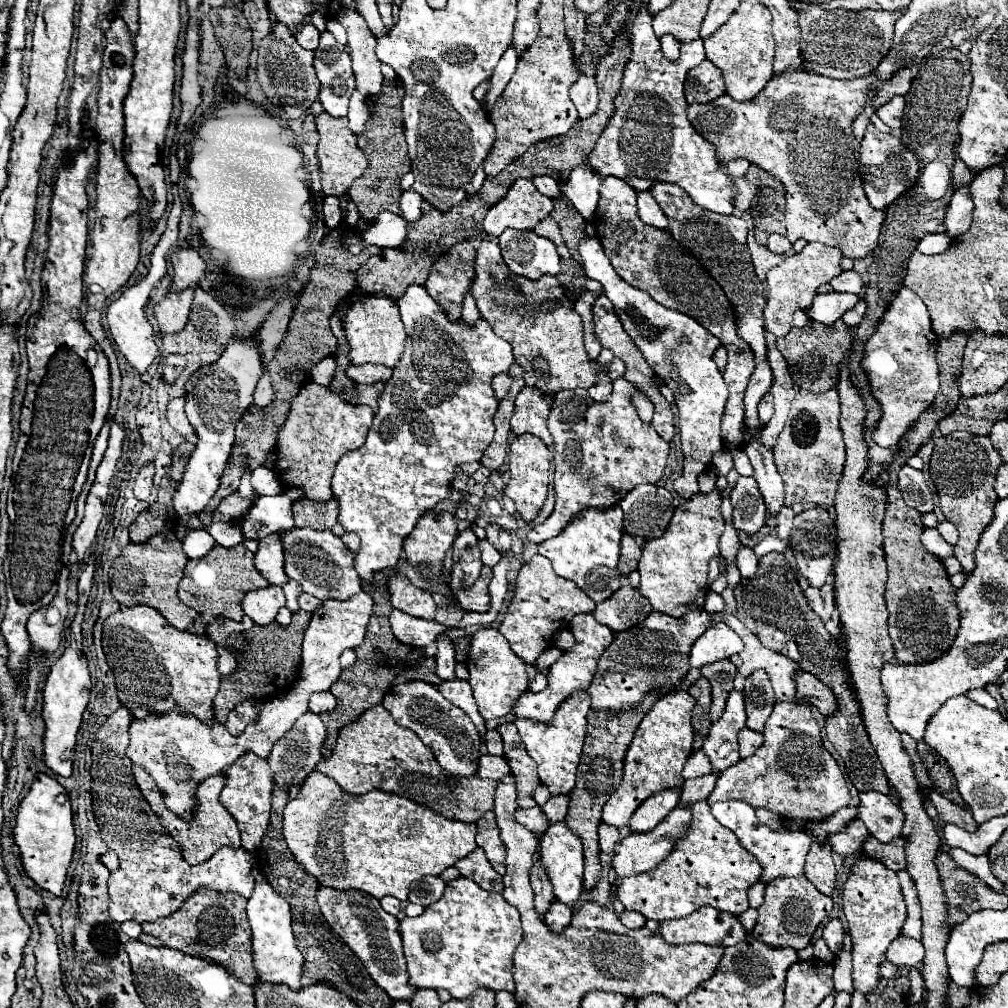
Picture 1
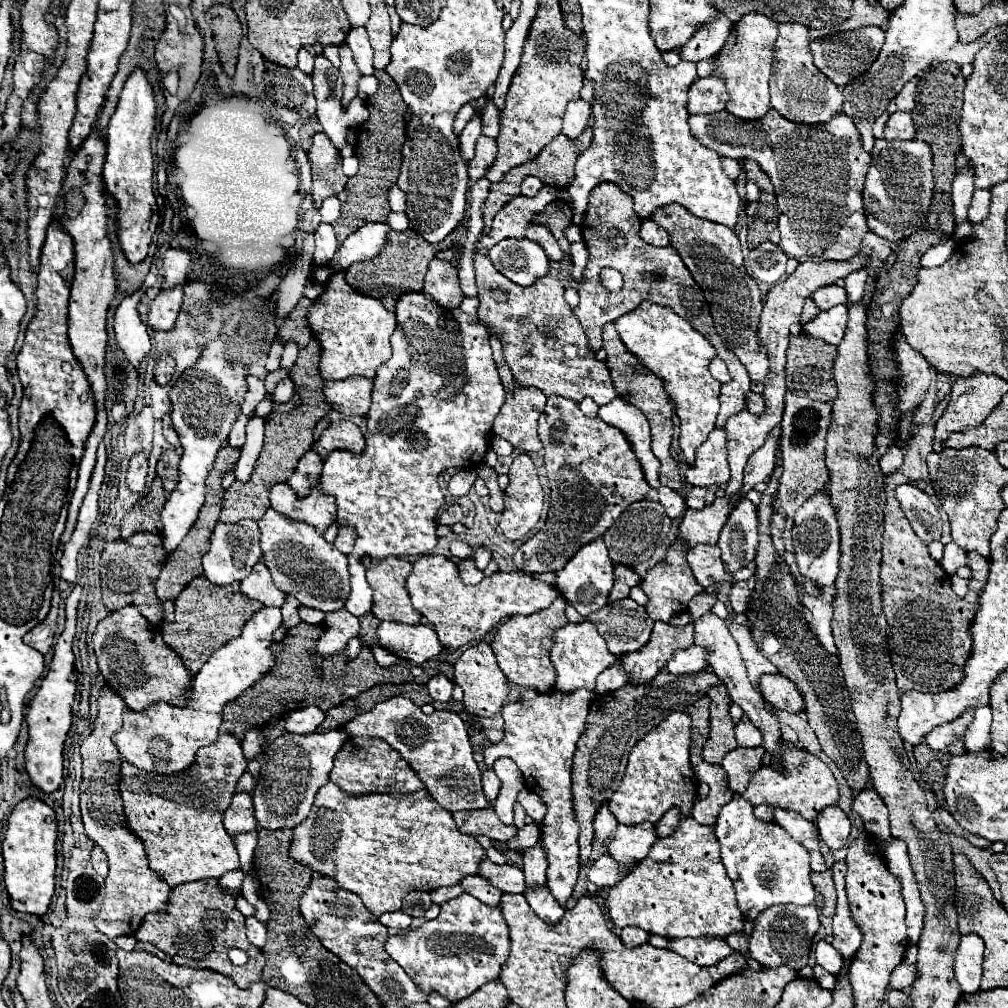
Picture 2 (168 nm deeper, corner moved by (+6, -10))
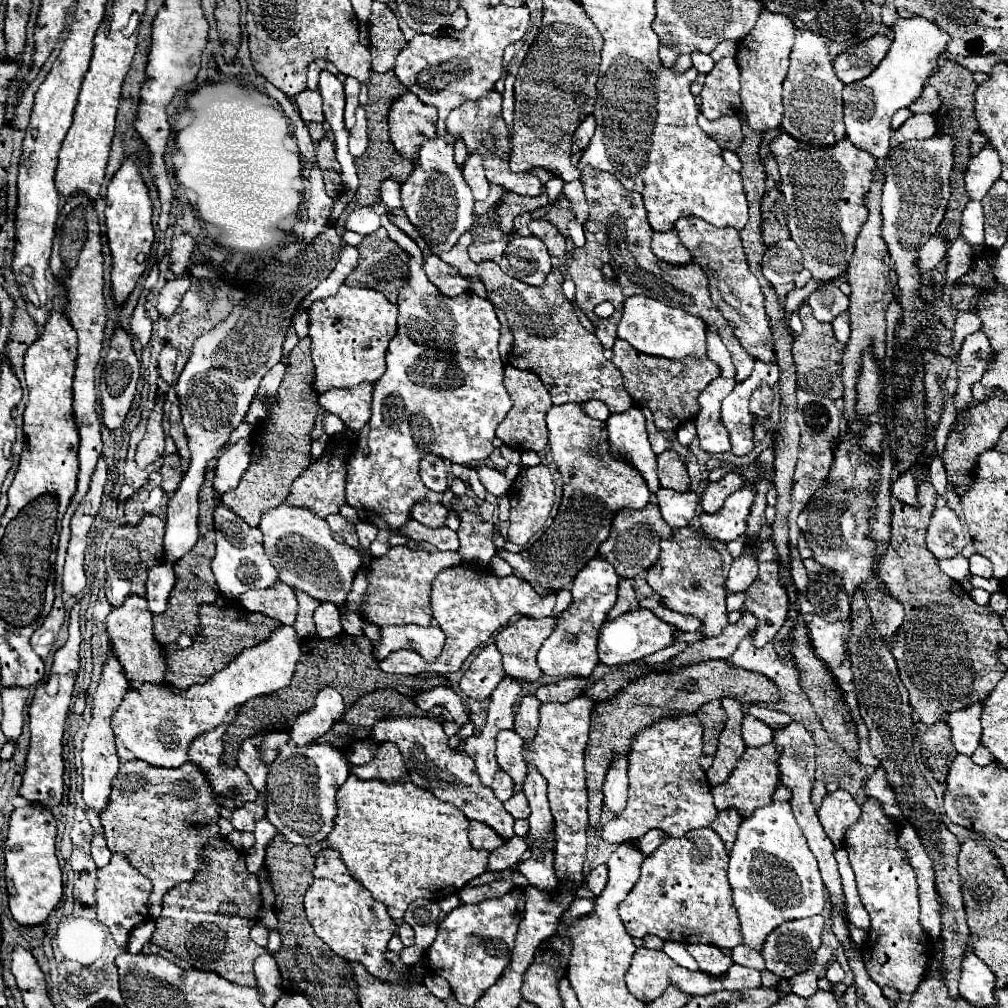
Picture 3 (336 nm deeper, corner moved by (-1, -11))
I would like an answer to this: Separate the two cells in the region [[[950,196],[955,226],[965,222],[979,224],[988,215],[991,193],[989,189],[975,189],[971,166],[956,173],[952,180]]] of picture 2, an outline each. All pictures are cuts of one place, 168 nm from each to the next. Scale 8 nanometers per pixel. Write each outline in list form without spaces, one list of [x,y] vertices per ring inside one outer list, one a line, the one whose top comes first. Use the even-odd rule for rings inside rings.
[[[971,166],[959,170],[951,186],[952,214],[954,214],[955,226],[969,222],[968,208],[970,208],[975,185]]]
[[[975,189],[970,208],[968,208],[968,220],[971,224],[979,224],[988,215],[988,206],[991,204],[989,189]]]

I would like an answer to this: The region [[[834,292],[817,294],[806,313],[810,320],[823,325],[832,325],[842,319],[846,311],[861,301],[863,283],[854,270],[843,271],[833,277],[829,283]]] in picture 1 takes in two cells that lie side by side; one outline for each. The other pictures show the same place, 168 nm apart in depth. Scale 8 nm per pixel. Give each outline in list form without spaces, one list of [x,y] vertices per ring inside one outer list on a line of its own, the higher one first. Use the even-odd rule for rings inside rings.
[[[842,270],[842,273],[833,277],[829,284],[836,293],[851,293],[859,296],[863,295],[863,288],[865,288],[860,275],[854,270]]]
[[[821,293],[814,297],[806,313],[810,320],[823,325],[832,325],[842,319],[846,311],[852,309],[862,296],[851,293]]]

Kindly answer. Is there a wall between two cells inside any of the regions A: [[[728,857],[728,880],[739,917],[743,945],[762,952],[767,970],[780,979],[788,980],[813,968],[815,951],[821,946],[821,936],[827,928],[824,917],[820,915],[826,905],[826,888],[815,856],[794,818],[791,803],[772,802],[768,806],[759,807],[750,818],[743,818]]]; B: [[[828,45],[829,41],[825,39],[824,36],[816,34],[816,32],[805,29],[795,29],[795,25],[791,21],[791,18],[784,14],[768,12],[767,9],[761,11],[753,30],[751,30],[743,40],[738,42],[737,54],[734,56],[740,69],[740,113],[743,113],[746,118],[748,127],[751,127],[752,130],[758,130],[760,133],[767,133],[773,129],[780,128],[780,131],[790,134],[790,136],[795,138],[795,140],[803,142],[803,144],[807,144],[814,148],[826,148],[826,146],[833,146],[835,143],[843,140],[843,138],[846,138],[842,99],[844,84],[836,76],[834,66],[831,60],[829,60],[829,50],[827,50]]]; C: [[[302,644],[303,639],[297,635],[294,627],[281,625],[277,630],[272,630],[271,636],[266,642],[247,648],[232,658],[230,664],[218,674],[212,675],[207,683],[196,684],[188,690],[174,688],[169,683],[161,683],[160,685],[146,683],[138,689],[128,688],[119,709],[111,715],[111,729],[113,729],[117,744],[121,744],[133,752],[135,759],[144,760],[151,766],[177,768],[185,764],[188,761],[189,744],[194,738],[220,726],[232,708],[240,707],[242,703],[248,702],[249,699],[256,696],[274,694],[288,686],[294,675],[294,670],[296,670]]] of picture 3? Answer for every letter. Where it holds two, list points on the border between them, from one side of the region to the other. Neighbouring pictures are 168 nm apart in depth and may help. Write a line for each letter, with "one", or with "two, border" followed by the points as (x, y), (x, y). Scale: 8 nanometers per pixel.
A: two, border (819, 915), (784, 921), (767, 935), (763, 942), (762, 951)
B: two, border (796, 29), (789, 52), (788, 69), (782, 82), (781, 102), (783, 114), (780, 127)
C: one

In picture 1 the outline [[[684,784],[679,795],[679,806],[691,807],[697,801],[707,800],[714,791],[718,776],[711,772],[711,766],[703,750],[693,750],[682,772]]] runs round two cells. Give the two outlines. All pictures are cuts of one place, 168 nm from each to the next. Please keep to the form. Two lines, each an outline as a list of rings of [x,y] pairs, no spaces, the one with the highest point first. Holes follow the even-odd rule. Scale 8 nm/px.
[[[693,750],[682,772],[684,780],[710,775],[710,773],[711,766],[703,750]]]
[[[711,772],[710,775],[684,780],[679,795],[679,806],[688,808],[697,801],[707,800],[716,787],[717,779],[717,774]]]

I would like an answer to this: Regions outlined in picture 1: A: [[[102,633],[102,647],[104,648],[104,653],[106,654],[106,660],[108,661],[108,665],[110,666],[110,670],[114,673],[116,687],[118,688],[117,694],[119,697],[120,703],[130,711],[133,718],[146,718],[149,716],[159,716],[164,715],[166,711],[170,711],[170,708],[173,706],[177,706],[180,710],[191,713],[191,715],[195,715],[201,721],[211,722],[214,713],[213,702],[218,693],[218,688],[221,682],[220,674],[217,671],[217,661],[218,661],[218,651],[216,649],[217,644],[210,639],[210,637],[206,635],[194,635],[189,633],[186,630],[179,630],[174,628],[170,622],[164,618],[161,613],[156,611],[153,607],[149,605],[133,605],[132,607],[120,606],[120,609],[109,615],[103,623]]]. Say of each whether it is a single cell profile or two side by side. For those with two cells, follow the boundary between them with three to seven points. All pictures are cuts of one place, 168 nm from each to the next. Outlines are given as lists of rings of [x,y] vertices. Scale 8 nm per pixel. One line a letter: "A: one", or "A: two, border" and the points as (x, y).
A: one

